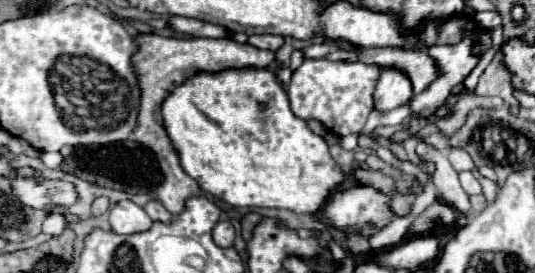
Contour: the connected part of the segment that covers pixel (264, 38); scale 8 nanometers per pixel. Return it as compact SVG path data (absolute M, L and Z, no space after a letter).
M252 35L252 37L248 37L248 45L258 47L258 49L268 49L268 51L278 51L282 45L282 37L278 37L278 35Z

